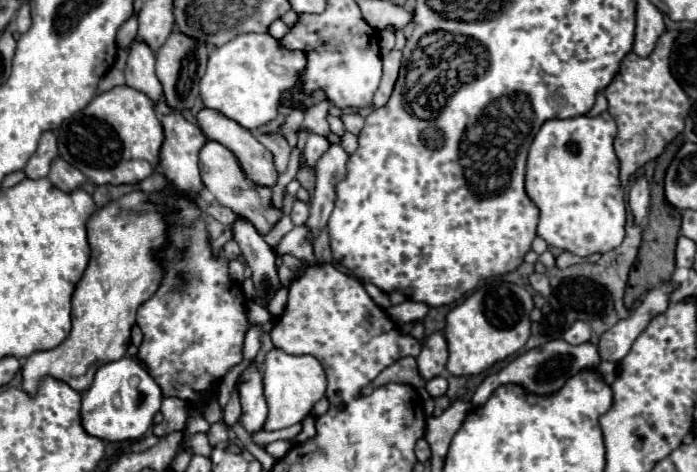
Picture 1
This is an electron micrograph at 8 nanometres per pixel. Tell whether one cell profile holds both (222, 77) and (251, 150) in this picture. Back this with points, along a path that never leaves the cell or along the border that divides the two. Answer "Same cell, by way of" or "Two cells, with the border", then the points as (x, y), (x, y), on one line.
Two cells, with the border (205, 108), (216, 109), (229, 117), (229, 119), (233, 119), (239, 125), (252, 131)

